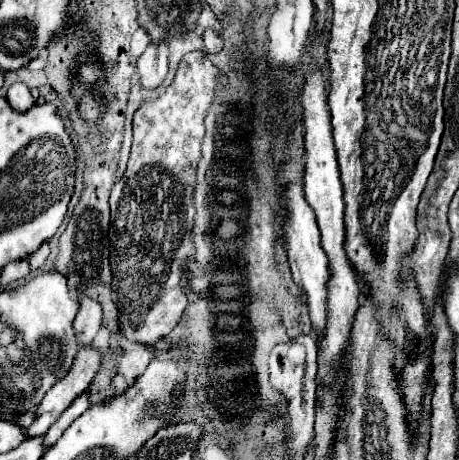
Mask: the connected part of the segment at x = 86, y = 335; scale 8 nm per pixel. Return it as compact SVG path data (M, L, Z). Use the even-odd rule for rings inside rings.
M80 299L80 309L74 317L74 335L78 345L90 345L102 327L102 307L94 299Z

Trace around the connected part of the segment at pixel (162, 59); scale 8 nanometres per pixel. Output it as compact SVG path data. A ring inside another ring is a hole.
M166 41L150 43L148 49L138 57L136 71L140 75L140 85L144 89L156 89L168 73L168 45Z

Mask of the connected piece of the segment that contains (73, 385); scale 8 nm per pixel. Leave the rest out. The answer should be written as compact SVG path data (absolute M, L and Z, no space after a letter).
M82 347L76 353L72 367L62 377L62 381L58 381L54 389L50 389L50 393L46 393L46 397L40 401L36 409L36 419L26 429L26 435L28 437L44 435L50 429L50 425L60 417L60 413L64 413L70 407L70 403L86 391L98 369L100 369L100 351L92 347Z

